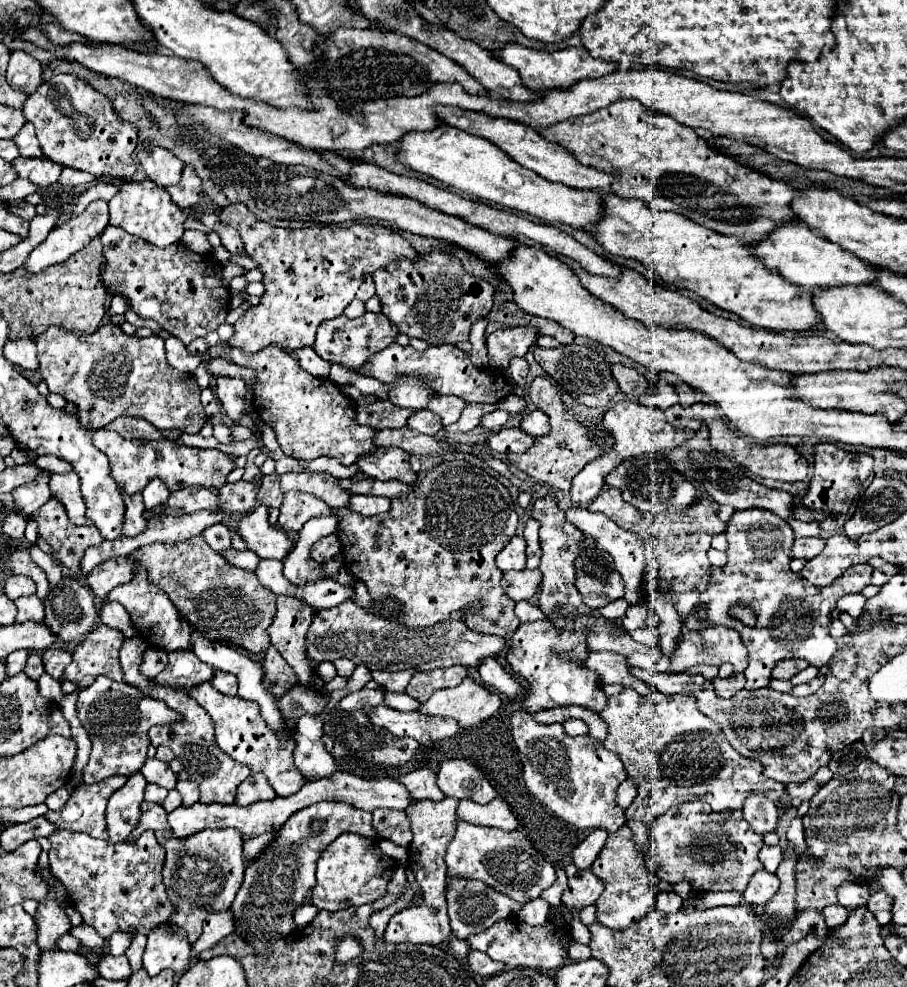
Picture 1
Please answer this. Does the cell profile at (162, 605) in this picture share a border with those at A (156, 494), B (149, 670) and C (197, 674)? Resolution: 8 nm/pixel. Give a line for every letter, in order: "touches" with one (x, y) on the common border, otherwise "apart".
A: apart
B: touches (158, 649)
C: touches (179, 650)

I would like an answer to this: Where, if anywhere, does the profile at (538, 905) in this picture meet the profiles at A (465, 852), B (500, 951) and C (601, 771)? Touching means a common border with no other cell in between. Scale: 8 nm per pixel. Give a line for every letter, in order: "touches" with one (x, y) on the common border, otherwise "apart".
A: touches (531, 899)
B: touches (531, 924)
C: apart

